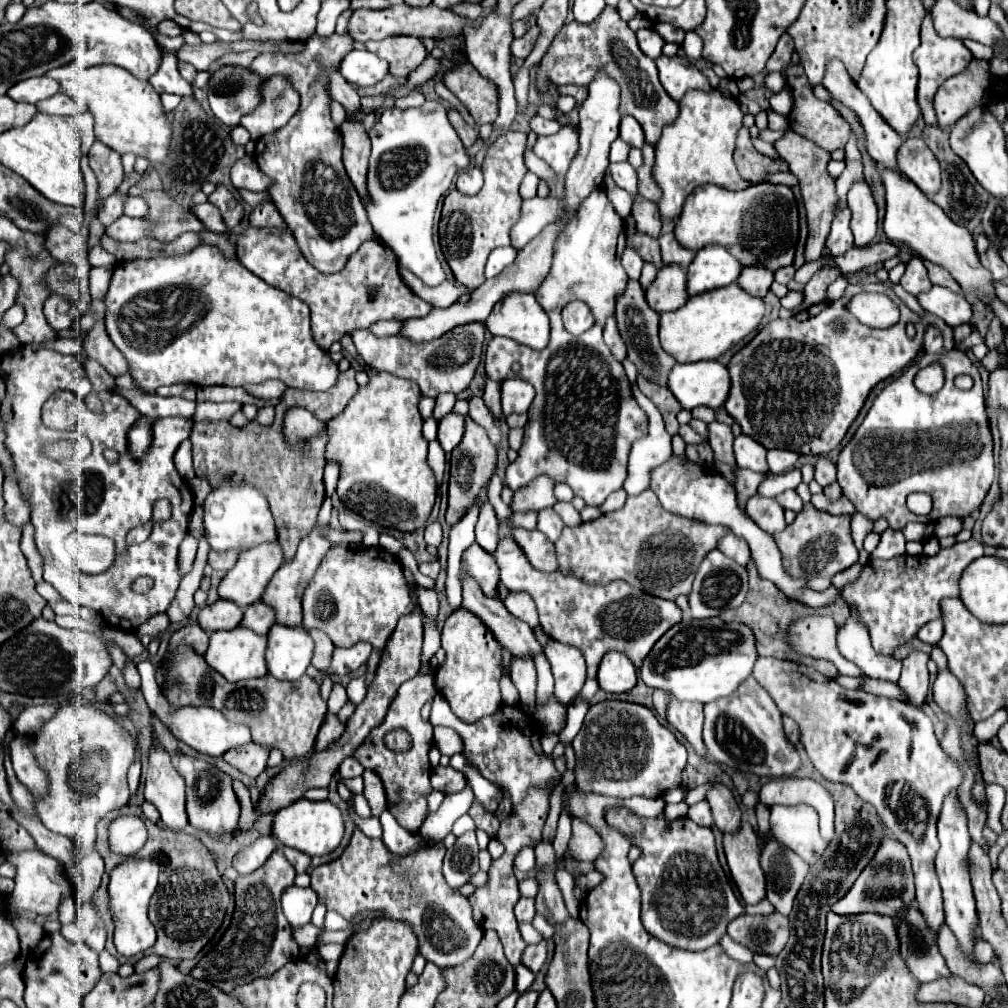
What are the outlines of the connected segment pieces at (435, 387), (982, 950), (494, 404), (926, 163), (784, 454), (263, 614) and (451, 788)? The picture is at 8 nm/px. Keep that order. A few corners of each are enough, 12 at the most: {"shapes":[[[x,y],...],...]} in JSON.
{"shapes":[[[485,324],[413,344],[355,330],[371,370],[459,394],[481,360]],[[977,934],[973,958],[981,964],[993,962],[997,954]],[[487,380],[485,384],[485,406],[495,420],[503,416],[499,382]],[[905,138],[899,170],[925,194],[941,186],[935,154],[921,138]],[[777,448],[766,455],[769,470],[783,474],[793,470],[797,452]],[[261,600],[245,608],[241,628],[267,634],[275,624],[273,608]],[[433,768],[433,790],[463,790],[467,780],[459,770]]]}

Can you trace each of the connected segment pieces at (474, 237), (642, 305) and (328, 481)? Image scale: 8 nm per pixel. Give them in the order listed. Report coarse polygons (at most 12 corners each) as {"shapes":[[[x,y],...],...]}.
{"shapes":[[[525,132],[497,136],[475,196],[451,190],[439,244],[455,280],[485,282],[521,216]],[[639,282],[617,298],[617,328],[637,372],[667,386],[677,364]],[[337,462],[325,464],[325,494],[331,496],[335,492],[339,480]]]}

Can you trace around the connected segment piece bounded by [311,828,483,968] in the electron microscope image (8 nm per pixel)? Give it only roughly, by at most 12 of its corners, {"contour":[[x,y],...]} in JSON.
{"contour":[[355,828],[311,872],[327,910],[409,922],[423,958],[463,964],[483,930],[441,874],[443,842],[397,858]]}

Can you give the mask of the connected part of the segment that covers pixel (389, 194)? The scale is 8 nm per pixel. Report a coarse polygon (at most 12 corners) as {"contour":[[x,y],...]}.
{"contour":[[437,100],[369,132],[373,230],[425,286],[437,202],[469,166]]}

